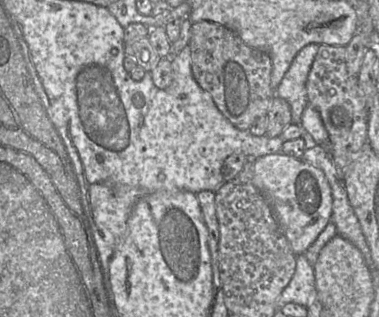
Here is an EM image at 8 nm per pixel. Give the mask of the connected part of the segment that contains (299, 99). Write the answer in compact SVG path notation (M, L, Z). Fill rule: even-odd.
M308 44L303 47L292 61L275 96L286 100L291 108L291 121L301 126L302 114L308 105L306 82L315 59L319 44Z

